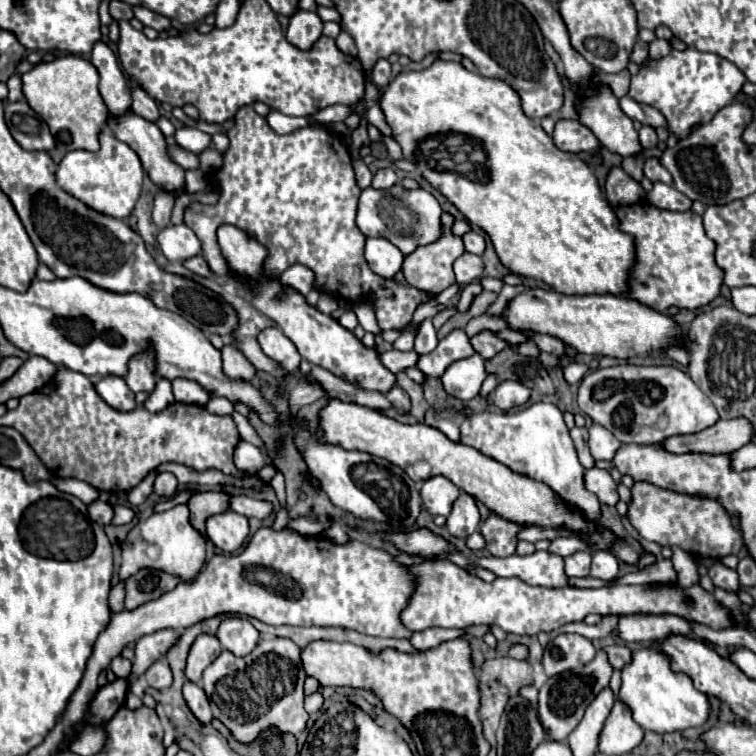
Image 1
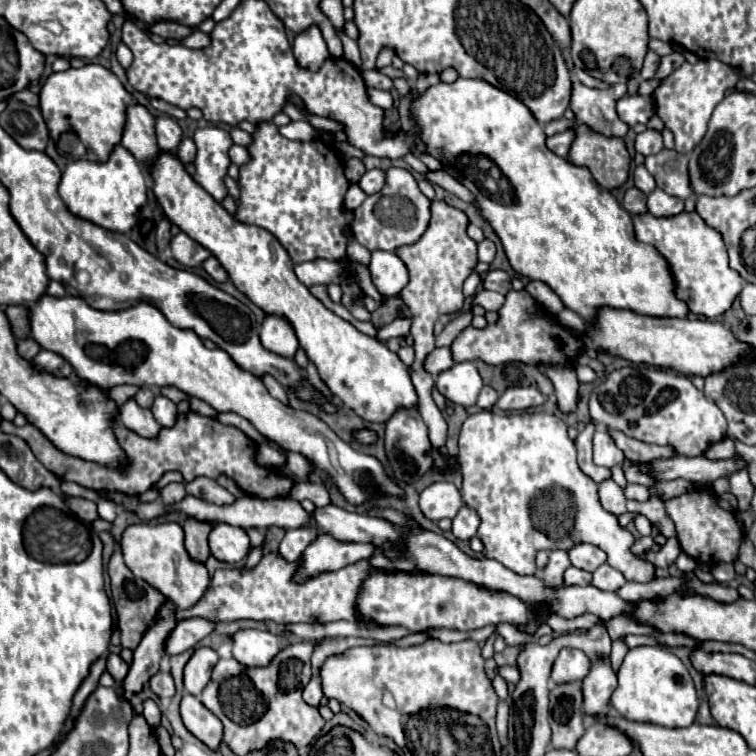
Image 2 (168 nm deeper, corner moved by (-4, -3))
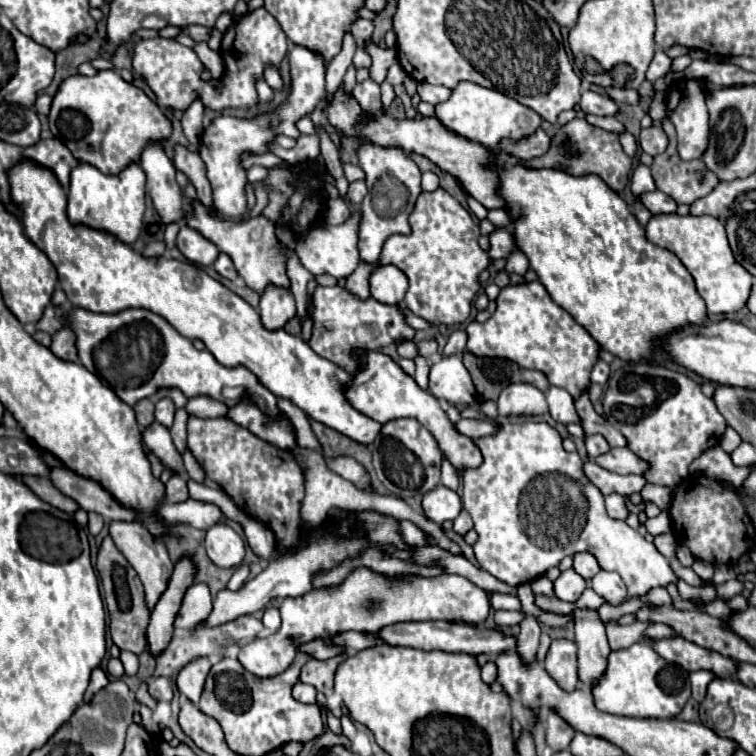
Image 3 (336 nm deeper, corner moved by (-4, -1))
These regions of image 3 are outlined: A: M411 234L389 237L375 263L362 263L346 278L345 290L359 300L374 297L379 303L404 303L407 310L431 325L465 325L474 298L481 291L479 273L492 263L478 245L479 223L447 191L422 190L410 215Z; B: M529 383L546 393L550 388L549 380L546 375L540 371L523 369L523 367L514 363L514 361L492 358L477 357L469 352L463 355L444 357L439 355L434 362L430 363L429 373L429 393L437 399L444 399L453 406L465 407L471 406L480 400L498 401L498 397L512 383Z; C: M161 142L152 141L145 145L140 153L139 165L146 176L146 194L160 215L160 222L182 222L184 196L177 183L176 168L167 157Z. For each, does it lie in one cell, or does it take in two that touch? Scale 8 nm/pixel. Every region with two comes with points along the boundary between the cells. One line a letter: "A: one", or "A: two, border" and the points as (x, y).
A: two, border (370, 295), (370, 273), (379, 264), (392, 263), (407, 279), (408, 287), (402, 302)
B: two, border (462, 355), (462, 362), (472, 378), (477, 400)
C: one

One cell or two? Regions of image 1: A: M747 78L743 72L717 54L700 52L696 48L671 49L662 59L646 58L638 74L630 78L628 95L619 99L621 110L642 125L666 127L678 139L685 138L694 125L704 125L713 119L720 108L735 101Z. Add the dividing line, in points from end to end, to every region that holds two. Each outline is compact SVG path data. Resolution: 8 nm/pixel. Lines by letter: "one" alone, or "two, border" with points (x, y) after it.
A: two, border (627, 95), (640, 103), (652, 105), (666, 120), (666, 127)

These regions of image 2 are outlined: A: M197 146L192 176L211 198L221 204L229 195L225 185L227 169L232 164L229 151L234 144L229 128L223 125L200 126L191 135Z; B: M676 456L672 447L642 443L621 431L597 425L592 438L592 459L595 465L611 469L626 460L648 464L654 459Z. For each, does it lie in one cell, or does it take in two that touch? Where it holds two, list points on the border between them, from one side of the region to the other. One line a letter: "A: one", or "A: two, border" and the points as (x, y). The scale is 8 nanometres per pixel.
A: one
B: two, border (606, 428), (606, 432), (626, 459)

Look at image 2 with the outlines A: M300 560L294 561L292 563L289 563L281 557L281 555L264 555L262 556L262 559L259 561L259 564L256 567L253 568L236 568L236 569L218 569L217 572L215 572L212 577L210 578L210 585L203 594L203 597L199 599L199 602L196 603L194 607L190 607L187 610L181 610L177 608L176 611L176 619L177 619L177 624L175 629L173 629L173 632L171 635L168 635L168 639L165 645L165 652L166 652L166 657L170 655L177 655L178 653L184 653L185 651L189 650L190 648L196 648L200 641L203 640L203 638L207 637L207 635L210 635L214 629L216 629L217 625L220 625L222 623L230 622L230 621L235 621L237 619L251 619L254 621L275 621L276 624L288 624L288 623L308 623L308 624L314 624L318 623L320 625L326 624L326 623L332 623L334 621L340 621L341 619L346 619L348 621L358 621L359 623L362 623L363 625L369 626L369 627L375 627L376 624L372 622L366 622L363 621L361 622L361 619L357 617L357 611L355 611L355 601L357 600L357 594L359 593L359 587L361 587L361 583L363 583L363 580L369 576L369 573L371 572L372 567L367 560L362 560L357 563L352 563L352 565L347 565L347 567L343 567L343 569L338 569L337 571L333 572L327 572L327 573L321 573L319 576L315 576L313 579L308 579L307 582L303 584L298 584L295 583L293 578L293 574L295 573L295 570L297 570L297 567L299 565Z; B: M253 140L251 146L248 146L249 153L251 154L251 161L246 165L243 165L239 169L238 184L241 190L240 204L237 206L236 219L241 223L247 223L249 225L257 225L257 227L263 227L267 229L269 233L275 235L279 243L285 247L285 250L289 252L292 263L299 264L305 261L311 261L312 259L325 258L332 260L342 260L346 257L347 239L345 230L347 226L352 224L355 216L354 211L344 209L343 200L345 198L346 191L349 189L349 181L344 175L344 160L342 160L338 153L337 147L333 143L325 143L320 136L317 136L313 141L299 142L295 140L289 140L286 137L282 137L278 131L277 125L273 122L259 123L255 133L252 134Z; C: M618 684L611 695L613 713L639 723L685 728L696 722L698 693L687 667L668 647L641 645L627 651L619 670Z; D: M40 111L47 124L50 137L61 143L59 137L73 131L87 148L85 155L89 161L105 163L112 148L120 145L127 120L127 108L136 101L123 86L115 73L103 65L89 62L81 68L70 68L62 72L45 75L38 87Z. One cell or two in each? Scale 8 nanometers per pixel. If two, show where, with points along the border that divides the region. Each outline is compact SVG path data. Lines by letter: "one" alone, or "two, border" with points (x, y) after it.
A: two, border (177, 620), (181, 618), (203, 617), (217, 624)
B: one
C: one
D: one

